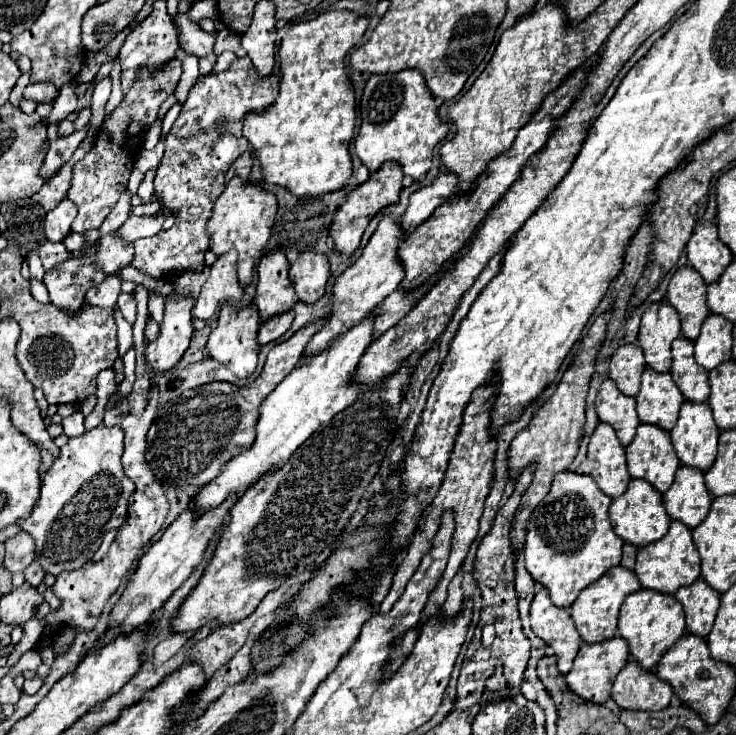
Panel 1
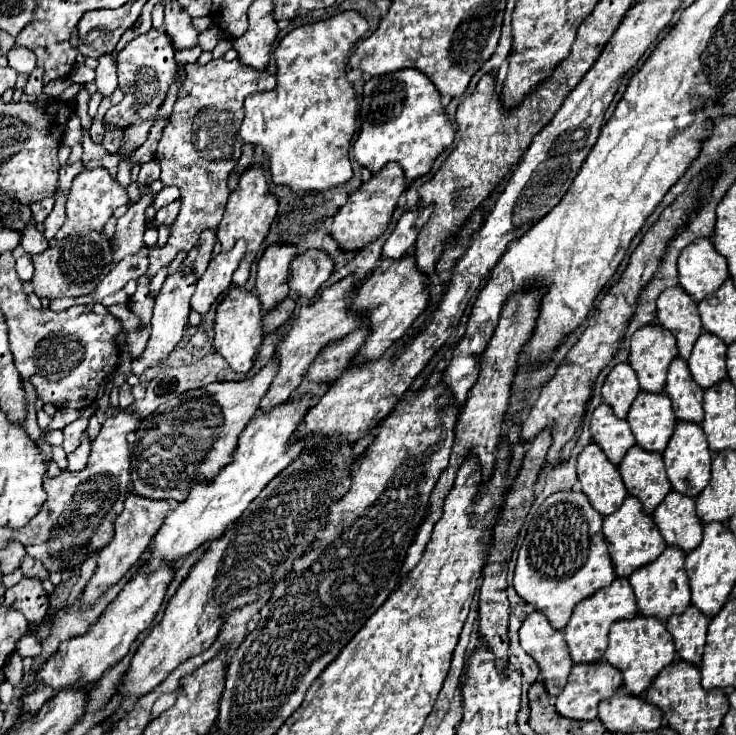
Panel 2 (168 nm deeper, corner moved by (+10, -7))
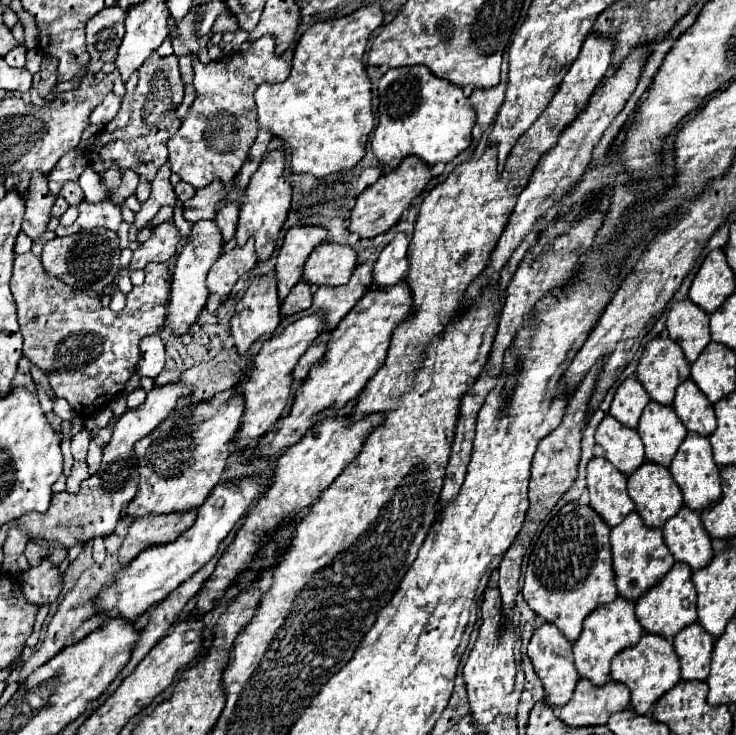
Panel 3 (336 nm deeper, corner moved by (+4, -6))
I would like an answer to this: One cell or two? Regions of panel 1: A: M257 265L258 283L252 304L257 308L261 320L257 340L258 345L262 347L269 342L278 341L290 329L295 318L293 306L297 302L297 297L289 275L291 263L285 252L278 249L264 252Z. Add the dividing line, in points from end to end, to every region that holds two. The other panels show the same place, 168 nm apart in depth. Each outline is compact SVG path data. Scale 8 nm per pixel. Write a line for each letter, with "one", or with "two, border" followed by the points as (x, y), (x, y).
A: two, border (292, 309), (287, 309), (261, 321)

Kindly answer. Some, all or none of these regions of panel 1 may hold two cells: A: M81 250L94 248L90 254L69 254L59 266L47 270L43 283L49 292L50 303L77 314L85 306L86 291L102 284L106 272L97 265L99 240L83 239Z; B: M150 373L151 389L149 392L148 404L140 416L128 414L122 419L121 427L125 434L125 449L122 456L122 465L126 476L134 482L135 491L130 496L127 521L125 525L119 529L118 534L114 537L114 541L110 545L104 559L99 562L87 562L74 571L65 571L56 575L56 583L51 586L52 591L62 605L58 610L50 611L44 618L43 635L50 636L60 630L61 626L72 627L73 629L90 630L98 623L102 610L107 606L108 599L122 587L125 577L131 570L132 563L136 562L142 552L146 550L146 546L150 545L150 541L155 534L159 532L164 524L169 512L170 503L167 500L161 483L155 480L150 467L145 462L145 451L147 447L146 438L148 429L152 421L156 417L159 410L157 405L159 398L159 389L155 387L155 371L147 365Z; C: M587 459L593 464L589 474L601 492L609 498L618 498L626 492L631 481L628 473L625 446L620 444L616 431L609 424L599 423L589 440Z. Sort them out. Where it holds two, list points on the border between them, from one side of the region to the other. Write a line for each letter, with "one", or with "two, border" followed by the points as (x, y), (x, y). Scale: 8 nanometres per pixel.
A: one
B: one
C: one

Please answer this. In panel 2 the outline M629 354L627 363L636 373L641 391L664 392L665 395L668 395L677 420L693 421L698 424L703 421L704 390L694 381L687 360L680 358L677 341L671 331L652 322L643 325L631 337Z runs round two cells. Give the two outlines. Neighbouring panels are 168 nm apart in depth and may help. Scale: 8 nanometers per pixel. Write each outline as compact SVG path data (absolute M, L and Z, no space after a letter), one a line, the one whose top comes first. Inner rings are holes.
M648 323L631 337L629 365L636 373L641 391L663 392L672 359L679 356L677 341L662 325Z
M680 356L672 359L663 392L670 398L677 420L698 424L703 421L704 390L694 381L687 360L681 359Z

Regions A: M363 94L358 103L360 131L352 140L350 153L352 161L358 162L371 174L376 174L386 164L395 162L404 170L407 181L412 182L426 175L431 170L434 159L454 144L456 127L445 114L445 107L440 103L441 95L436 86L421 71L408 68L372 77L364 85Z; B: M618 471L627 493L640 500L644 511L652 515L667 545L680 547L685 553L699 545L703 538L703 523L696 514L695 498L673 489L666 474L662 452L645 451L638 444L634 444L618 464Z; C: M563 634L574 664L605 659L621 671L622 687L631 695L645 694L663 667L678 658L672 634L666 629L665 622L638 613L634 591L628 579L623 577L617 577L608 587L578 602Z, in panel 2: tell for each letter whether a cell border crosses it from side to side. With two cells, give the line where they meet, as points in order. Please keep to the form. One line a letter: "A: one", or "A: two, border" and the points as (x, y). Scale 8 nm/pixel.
A: one
B: two, border (672, 487), (660, 501), (651, 514)
C: two, border (638, 613), (629, 618), (618, 619), (609, 627), (608, 642), (603, 654), (604, 658)

